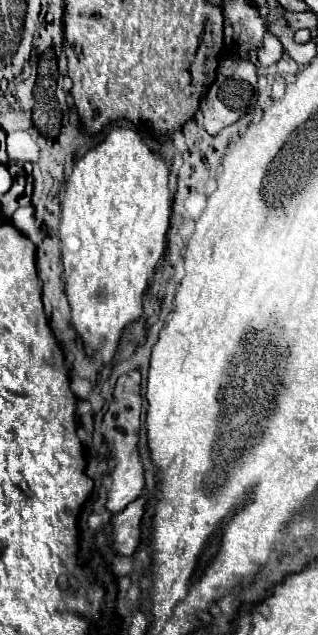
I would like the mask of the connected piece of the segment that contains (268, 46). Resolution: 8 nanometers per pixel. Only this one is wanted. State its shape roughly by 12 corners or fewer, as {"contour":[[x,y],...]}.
{"contour":[[265,30],[263,46],[257,50],[261,66],[275,64],[283,54],[277,36]]}

